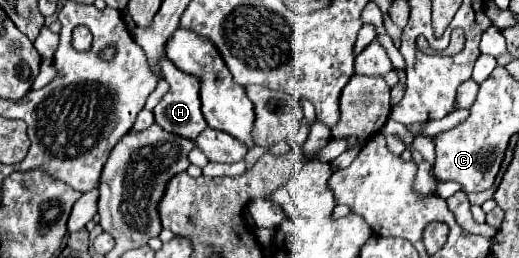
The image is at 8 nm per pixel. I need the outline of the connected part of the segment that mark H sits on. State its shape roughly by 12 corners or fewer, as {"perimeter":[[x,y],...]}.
{"perimeter":[[161,57],[171,89],[153,109],[155,123],[195,141],[207,127],[199,81]]}

